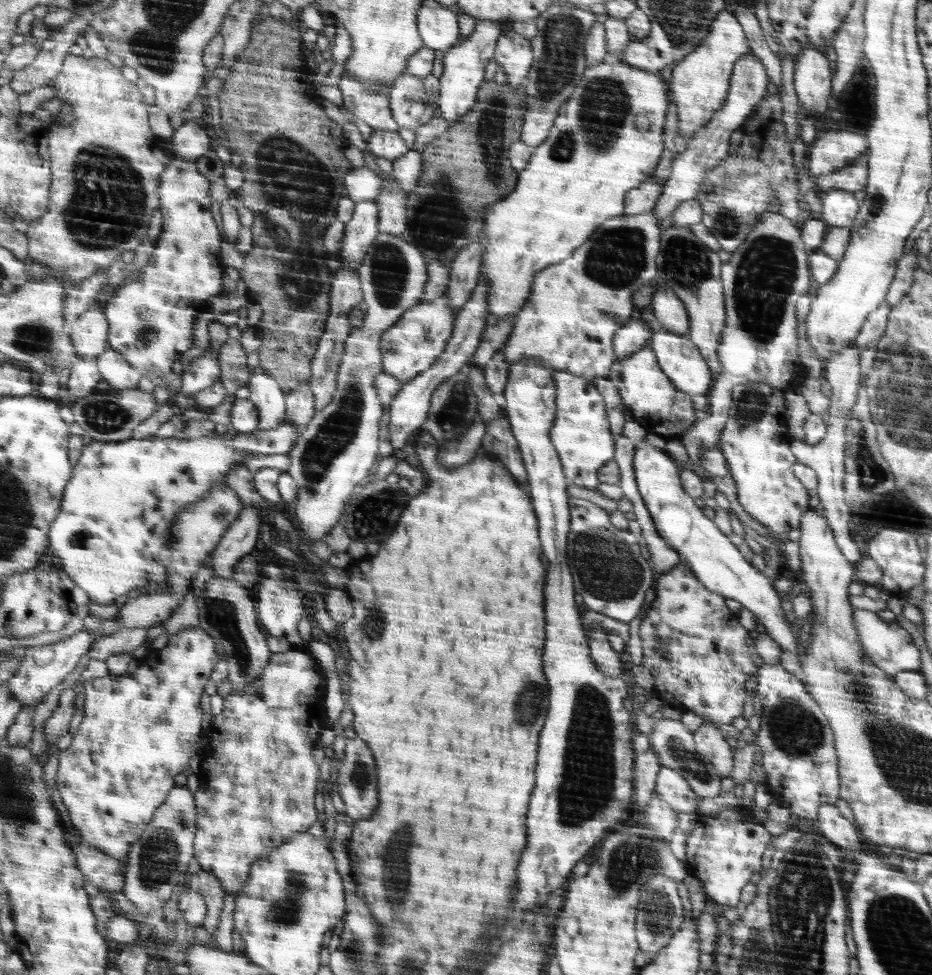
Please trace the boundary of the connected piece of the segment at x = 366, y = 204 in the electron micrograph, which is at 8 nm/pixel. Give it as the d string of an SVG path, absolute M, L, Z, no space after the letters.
M362 200L355 204L352 218L344 227L342 247L338 252L341 266L356 270L367 256L367 250L379 236L379 205L376 200Z

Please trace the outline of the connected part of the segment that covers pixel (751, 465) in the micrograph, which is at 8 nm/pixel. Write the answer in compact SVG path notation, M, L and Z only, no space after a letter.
M762 382L739 384L731 395L731 408L728 420L724 424L718 448L725 456L729 472L737 488L738 502L749 515L752 515L760 525L770 531L782 534L790 528L799 529L803 515L810 507L810 493L807 487L795 475L795 454L791 450L792 436L788 428L784 392L778 391L772 385Z

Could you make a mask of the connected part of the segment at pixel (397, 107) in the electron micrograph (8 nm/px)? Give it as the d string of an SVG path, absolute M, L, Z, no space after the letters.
M407 73L400 76L391 86L390 98L392 117L399 127L416 131L432 118L432 114L428 116L430 108L426 106L427 90L418 76Z

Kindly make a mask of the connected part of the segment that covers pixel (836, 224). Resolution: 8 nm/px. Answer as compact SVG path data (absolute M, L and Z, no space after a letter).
M832 190L826 192L821 200L822 221L828 228L851 228L860 208L853 193Z

